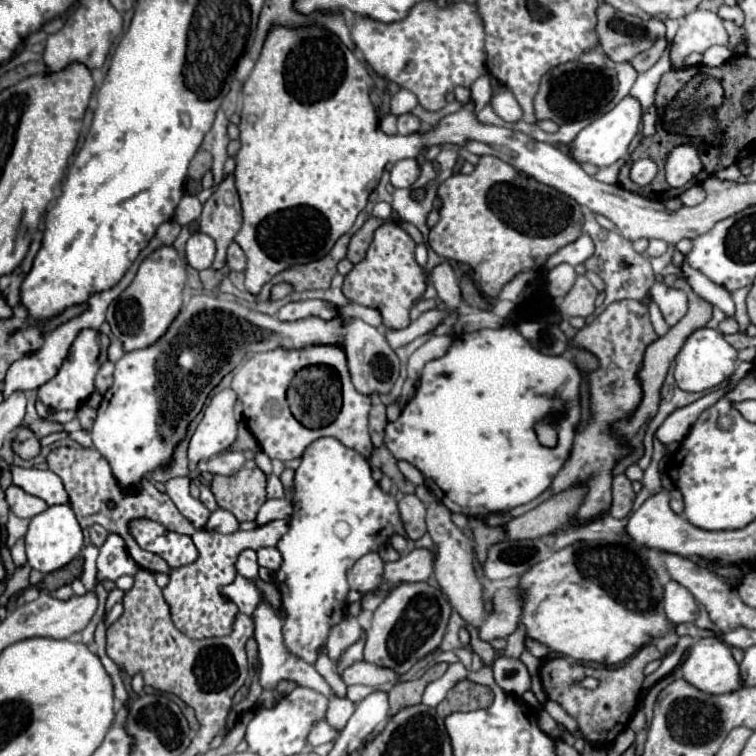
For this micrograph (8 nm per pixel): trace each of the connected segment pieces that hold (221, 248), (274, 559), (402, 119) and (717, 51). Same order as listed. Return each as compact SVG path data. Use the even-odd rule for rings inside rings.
M232 175L228 179L224 179L216 187L212 197L204 203L204 211L198 219L198 223L200 223L200 231L210 235L216 241L218 251L216 251L212 269L222 269L226 263L226 249L228 249L230 241L234 239L234 235L238 233L238 229L242 227L240 199L238 199ZM226 199L232 199L230 203L234 203L234 205L228 205Z
M262 547L258 549L258 565L270 571L278 571L282 565L282 555L272 547Z
M404 113L398 117L398 133L400 135L412 135L418 133L420 129L420 119L414 117L412 113Z
M714 45L710 47L706 53L704 53L704 65L708 67L720 67L724 65L728 59L732 57L732 51L728 47L722 47L722 45Z

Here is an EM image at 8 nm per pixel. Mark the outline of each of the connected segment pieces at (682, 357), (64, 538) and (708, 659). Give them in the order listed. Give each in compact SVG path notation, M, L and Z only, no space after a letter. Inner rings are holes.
M702 327L694 331L680 353L676 355L676 367L674 367L674 377L680 389L684 391L706 391L722 385L736 369L736 357L738 351L722 337L718 329L708 329Z
M68 503L52 505L30 521L30 527L26 533L26 555L28 555L28 565L32 569L42 573L52 573L68 565L82 551L82 547L84 547L84 533Z
M716 637L698 639L682 663L682 673L696 689L720 695L740 687L740 669L726 643Z

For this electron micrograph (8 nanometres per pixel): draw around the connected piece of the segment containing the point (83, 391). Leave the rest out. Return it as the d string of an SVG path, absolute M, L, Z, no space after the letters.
M82 329L78 333L78 337L74 339L68 357L62 361L58 373L38 389L38 397L42 399L42 403L56 411L60 411L60 409L76 411L78 407L82 407L84 401L94 393L94 377L96 377L100 365L108 361L108 345L110 345L110 339L102 331Z

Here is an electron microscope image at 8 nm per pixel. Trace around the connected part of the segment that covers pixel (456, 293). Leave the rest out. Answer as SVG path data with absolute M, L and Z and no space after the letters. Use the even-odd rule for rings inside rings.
M440 263L432 269L432 275L430 275L430 281L432 285L436 287L438 291L438 297L446 303L448 309L454 309L462 303L462 295L460 295L460 287L458 287L458 279L450 267L450 263Z

